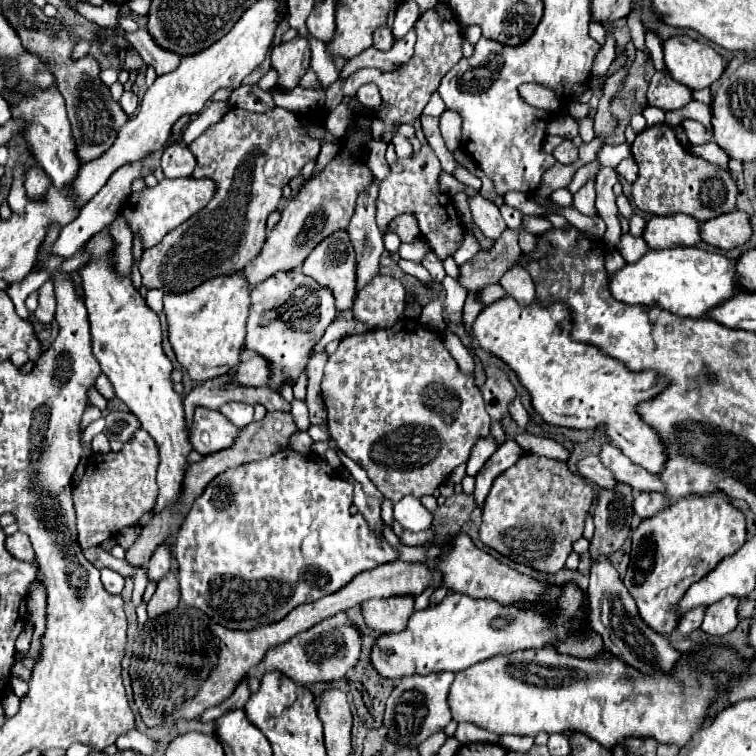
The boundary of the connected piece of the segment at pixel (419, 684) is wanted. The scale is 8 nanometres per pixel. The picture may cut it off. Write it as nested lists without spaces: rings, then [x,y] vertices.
[[[433,672],[433,674],[415,674],[405,676],[395,682],[395,690],[387,698],[385,720],[383,726],[387,728],[387,738],[397,746],[419,746],[431,734],[443,730],[451,722],[451,708],[449,708],[449,690],[453,684],[453,672]]]

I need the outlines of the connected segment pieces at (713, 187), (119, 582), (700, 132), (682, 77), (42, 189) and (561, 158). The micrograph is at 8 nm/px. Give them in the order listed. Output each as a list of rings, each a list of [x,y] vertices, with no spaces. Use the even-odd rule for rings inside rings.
[[[659,124],[645,128],[641,134],[637,134],[631,150],[635,162],[639,164],[639,176],[633,182],[633,204],[639,210],[659,216],[683,212],[701,222],[735,210],[737,184],[731,174],[703,158],[693,156],[679,144],[669,126]]]
[[[101,568],[101,582],[105,586],[107,592],[111,594],[119,594],[123,590],[123,576],[111,568]]]
[[[685,118],[685,120],[681,122],[681,126],[683,126],[683,130],[685,130],[685,134],[687,134],[687,138],[689,138],[691,144],[705,144],[705,142],[711,138],[711,134],[709,134],[709,132],[703,128],[703,124],[699,124],[697,120]]]
[[[673,36],[665,40],[663,50],[665,66],[673,80],[693,90],[709,88],[727,68],[719,52],[689,36]]]
[[[29,166],[25,176],[25,190],[29,200],[41,200],[51,188],[51,178],[43,172],[41,166]]]
[[[563,142],[563,144],[559,144],[559,146],[555,148],[553,156],[555,156],[555,160],[561,162],[561,164],[573,164],[573,162],[579,158],[579,150],[577,150],[571,142]]]

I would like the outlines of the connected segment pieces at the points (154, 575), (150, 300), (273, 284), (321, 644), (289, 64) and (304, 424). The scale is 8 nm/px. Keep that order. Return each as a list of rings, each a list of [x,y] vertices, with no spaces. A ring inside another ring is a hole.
[[[161,544],[151,560],[149,560],[149,566],[147,566],[147,572],[149,572],[149,580],[153,582],[159,582],[163,576],[167,576],[167,572],[171,572],[171,566],[173,566],[173,558],[171,558],[171,550],[167,548],[167,544]]]
[[[152,289],[147,292],[145,298],[147,305],[158,315],[163,311],[163,296],[163,291]]]
[[[293,268],[291,272],[277,272],[275,276],[267,278],[263,284],[251,290],[245,348],[261,354],[271,362],[271,384],[269,384],[271,388],[277,390],[283,382],[299,378],[299,374],[307,368],[307,356],[311,348],[321,340],[327,326],[335,320],[335,314],[337,308],[335,308],[335,296],[331,296],[331,288],[321,288],[321,284],[315,284],[311,276],[303,276],[299,268]]]
[[[339,612],[315,624],[307,632],[293,636],[289,642],[271,648],[257,670],[261,674],[267,670],[279,670],[287,674],[293,682],[309,686],[317,682],[337,682],[345,678],[347,672],[353,670],[355,664],[359,662],[359,656],[361,656],[361,632],[353,626],[353,622],[345,612]]]
[[[293,38],[273,48],[271,64],[279,72],[279,88],[291,90],[299,84],[303,74],[309,70],[311,62],[311,46],[307,38]]]
[[[293,400],[291,402],[291,412],[295,416],[295,422],[297,422],[297,428],[299,430],[307,430],[309,428],[309,414],[307,414],[307,404],[303,400]]]

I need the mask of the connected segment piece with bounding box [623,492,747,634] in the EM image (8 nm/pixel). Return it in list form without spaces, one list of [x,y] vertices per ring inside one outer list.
[[[715,492],[715,496],[687,496],[669,504],[659,514],[641,520],[641,524],[631,534],[631,562],[627,574],[623,578],[631,596],[637,602],[641,618],[657,632],[671,634],[677,626],[677,618],[671,612],[673,606],[683,598],[689,586],[709,574],[725,556],[733,554],[747,542],[745,532],[745,516],[731,504],[729,496]]]

